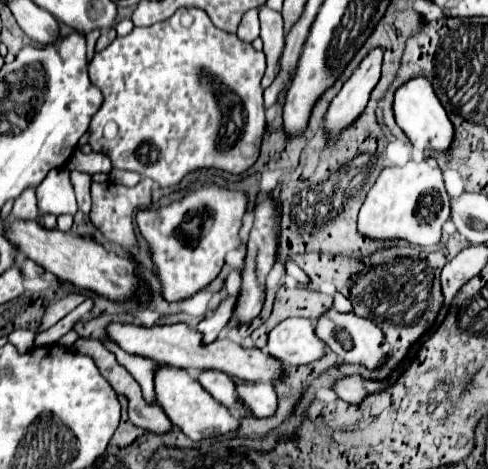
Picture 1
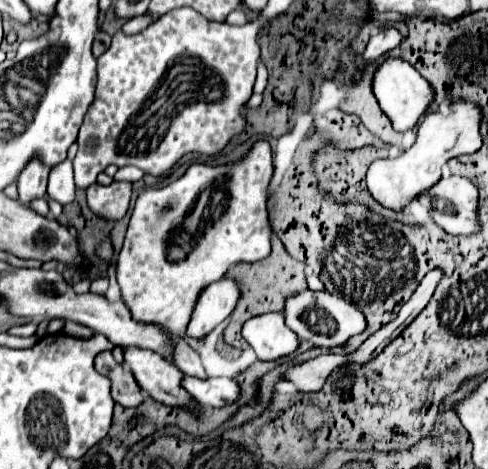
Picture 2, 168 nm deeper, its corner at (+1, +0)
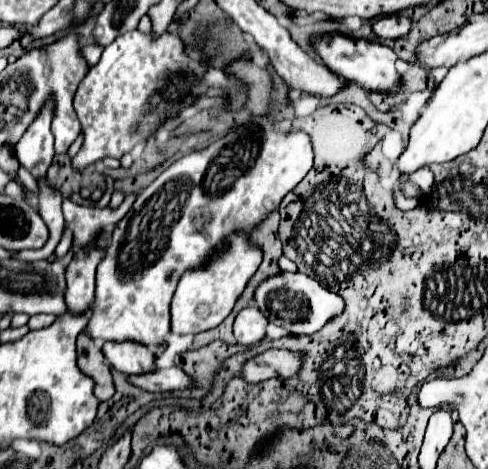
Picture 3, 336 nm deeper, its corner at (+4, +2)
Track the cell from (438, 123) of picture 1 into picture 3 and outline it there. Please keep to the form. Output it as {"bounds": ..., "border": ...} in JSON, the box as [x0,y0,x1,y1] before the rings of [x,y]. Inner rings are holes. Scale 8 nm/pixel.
{"bounds":[315,34,403,94],"border":[[[331,34],[315,38],[315,50],[321,56],[321,60],[335,72],[341,74],[345,80],[359,84],[367,92],[379,92],[379,94],[397,94],[403,86],[403,78],[395,68],[397,54],[393,48],[369,42],[369,40],[355,40],[343,34]]]}

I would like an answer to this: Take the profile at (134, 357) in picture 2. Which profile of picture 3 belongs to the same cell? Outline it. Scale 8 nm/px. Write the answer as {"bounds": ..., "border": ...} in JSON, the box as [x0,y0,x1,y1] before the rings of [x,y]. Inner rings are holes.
{"bounds":[101,342,157,376],"border":[[[105,342],[101,350],[107,362],[121,372],[141,376],[157,370],[155,354],[147,346],[139,346],[135,342]]]}

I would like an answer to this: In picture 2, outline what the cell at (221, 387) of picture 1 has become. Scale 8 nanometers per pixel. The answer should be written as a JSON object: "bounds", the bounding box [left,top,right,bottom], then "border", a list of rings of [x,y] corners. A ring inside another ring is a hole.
{"bounds":[116,140,274,378],"border":[[[258,140],[238,162],[224,166],[192,164],[178,180],[170,182],[164,188],[146,188],[136,198],[136,206],[126,230],[126,240],[116,260],[116,282],[120,286],[122,300],[130,308],[130,314],[136,322],[156,324],[168,332],[170,340],[174,342],[172,364],[188,376],[206,378],[200,358],[184,342],[192,304],[196,304],[200,288],[220,280],[232,264],[258,262],[270,252],[272,226],[266,204],[272,174],[274,164],[270,144],[268,140]]]}

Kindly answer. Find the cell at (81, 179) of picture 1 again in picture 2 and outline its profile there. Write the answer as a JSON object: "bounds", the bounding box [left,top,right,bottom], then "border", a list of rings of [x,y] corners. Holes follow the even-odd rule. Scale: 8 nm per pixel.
{"bounds":[74,8,260,188],"border":[[[192,8],[170,10],[158,22],[132,36],[116,32],[108,52],[98,58],[94,100],[78,134],[78,154],[74,158],[76,186],[88,188],[94,184],[96,176],[108,164],[116,164],[118,168],[132,164],[146,174],[162,176],[188,152],[216,154],[224,150],[228,140],[240,134],[246,124],[240,110],[252,96],[256,80],[256,64],[260,60],[256,32],[248,24],[230,26],[226,22],[210,22]]]}

